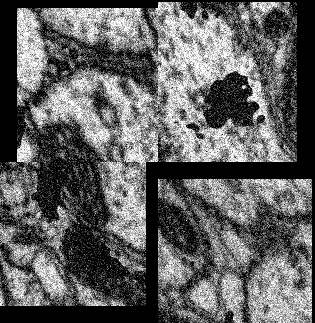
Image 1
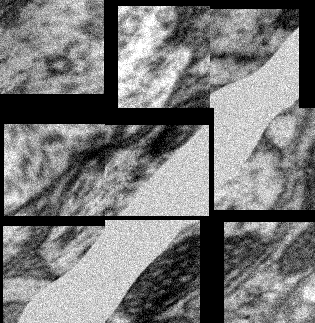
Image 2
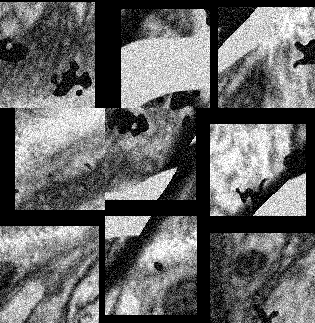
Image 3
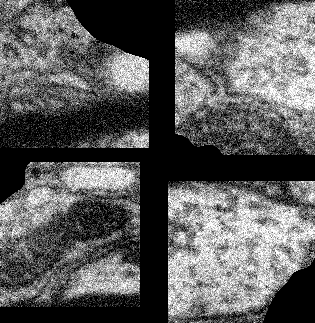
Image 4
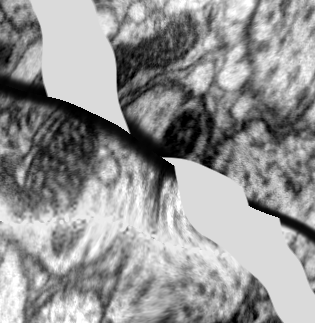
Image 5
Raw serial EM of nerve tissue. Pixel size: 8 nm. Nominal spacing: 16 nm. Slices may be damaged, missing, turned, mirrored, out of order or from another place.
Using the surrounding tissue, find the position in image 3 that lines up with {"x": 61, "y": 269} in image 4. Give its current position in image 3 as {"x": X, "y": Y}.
{"x": 51, "y": 170}

